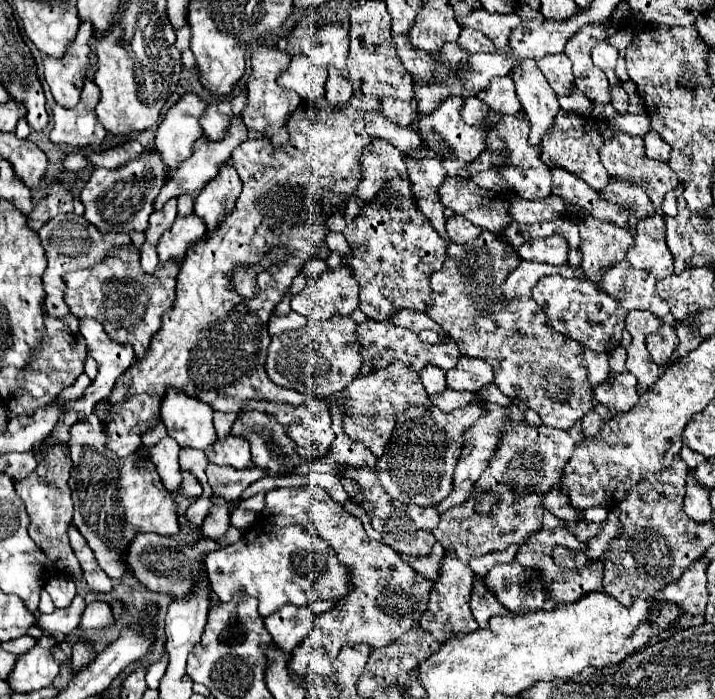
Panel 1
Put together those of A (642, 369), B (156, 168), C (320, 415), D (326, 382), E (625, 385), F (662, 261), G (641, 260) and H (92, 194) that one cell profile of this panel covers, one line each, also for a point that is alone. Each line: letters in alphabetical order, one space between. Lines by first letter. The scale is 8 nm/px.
A
B H
C
D
E
F G

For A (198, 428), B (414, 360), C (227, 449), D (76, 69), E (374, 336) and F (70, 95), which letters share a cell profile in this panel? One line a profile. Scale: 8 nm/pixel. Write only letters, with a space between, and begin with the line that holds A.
A
B E
C
D F

